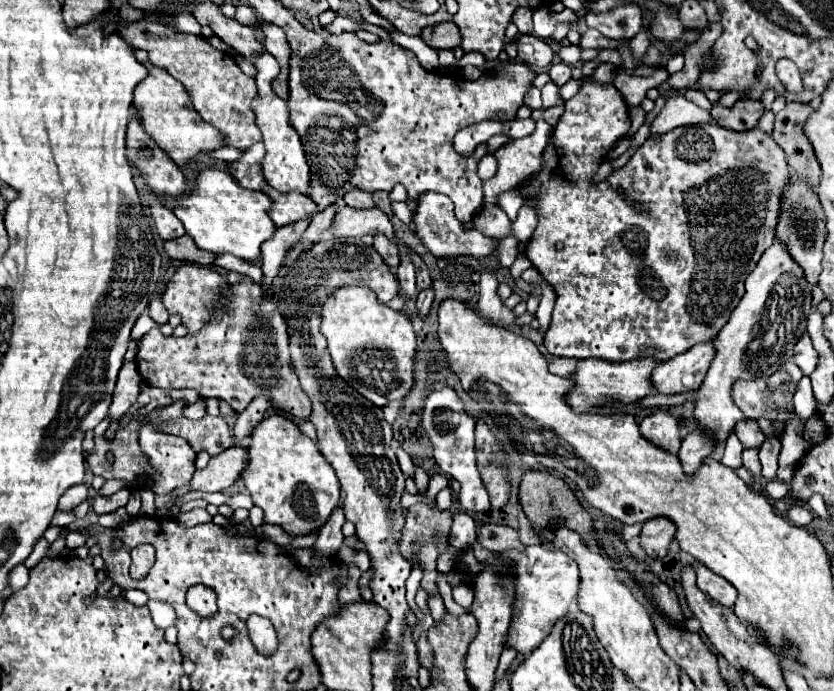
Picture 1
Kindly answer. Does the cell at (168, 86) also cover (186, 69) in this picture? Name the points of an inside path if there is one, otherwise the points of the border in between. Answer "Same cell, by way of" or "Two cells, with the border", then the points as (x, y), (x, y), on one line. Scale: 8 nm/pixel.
Two cells, with the border (149, 61), (155, 66), (168, 70), (169, 74), (172, 74), (185, 86), (198, 115), (225, 135), (225, 143)

